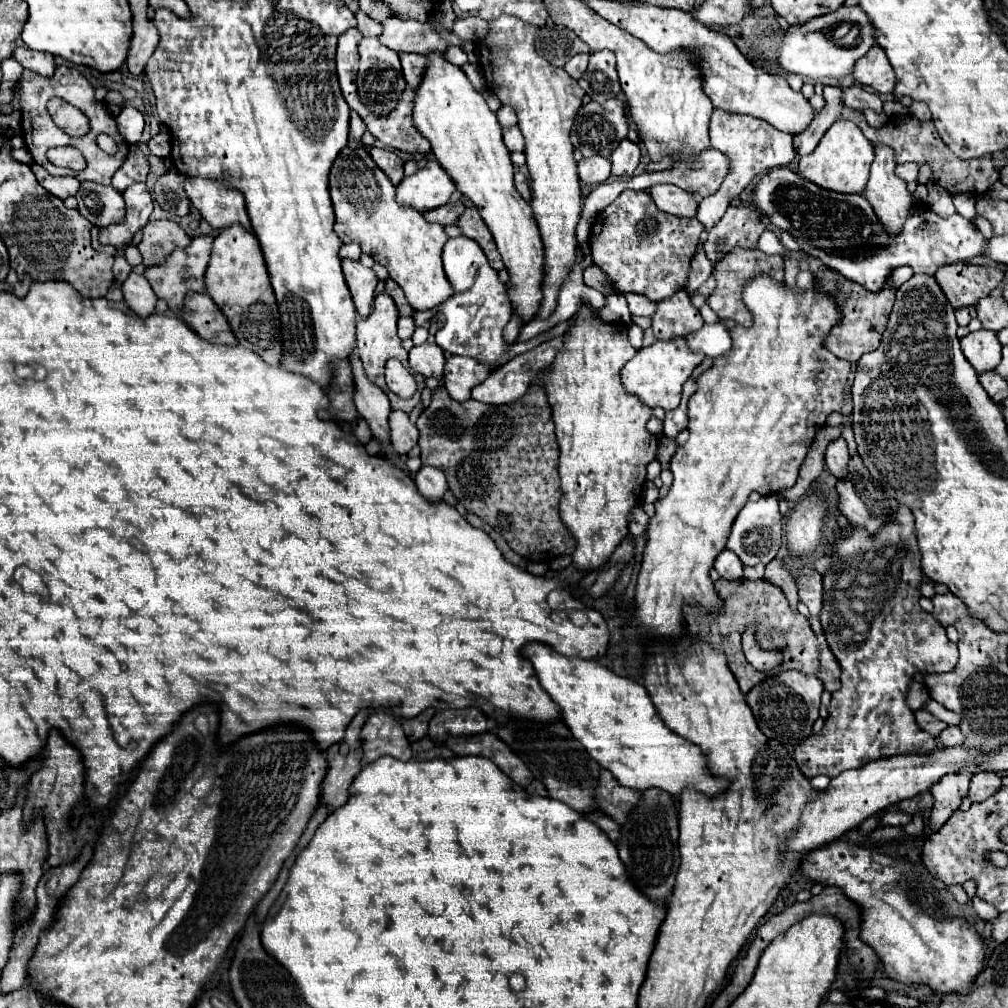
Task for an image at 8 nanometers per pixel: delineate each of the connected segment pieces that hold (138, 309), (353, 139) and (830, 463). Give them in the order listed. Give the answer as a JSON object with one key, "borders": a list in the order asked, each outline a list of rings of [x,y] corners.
{"borders":[[[[131,273],[127,277],[127,281],[123,283],[123,297],[127,307],[133,309],[139,317],[149,317],[151,313],[155,313],[157,297],[143,275]]],[[[351,111],[351,131],[349,131],[349,147],[357,149],[357,147],[365,147],[363,145],[363,133],[365,133],[365,123],[361,121],[361,117]]],[[[837,437],[835,441],[829,443],[827,453],[825,453],[825,465],[827,469],[837,477],[843,479],[847,477],[847,463],[849,463],[849,449],[843,437]]]]}

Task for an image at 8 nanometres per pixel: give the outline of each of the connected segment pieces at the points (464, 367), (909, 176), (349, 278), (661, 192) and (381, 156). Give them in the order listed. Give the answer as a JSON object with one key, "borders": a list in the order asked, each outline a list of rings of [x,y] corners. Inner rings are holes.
{"borders":[[[[451,355],[445,363],[445,389],[447,393],[463,403],[469,399],[471,389],[479,383],[483,383],[483,379],[493,371],[491,365],[483,365],[481,361],[469,359],[469,357],[461,357],[461,355]]],[[[903,163],[903,165],[897,165],[895,167],[895,175],[901,177],[903,181],[917,181],[917,171],[919,171],[919,165],[917,163]]],[[[343,259],[341,267],[343,267],[345,281],[349,285],[349,291],[351,291],[355,309],[357,309],[357,315],[363,319],[363,317],[367,317],[367,313],[371,313],[371,301],[375,297],[377,277],[375,277],[373,269],[363,267],[359,261]]],[[[655,185],[649,187],[649,193],[661,211],[677,217],[695,217],[697,213],[695,197],[675,185]]],[[[369,149],[369,155],[377,163],[377,167],[383,169],[383,173],[387,173],[387,177],[391,179],[393,185],[401,183],[401,179],[403,179],[403,161],[393,151]]]]}

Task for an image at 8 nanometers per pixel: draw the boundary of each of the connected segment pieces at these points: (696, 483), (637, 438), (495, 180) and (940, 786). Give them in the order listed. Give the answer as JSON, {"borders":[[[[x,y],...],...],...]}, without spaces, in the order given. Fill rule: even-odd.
{"borders":[[[[753,277],[747,287],[743,289],[743,301],[749,307],[749,311],[753,313],[753,327],[741,327],[741,325],[733,325],[731,327],[731,339],[733,339],[733,347],[729,353],[725,353],[723,357],[715,359],[715,365],[705,371],[699,379],[697,379],[697,391],[695,395],[691,395],[689,399],[689,439],[683,447],[677,449],[677,453],[671,459],[671,471],[673,471],[673,485],[669,489],[669,493],[661,499],[655,501],[655,515],[649,521],[647,527],[647,545],[643,551],[643,563],[641,563],[641,571],[639,571],[639,581],[637,581],[637,593],[635,593],[635,613],[633,613],[633,621],[631,625],[625,629],[625,639],[627,639],[627,653],[629,653],[629,667],[631,671],[637,671],[643,665],[643,655],[645,655],[645,647],[643,647],[643,637],[641,635],[663,635],[663,637],[673,637],[677,639],[683,631],[683,613],[681,607],[685,603],[689,605],[701,605],[707,611],[717,611],[721,607],[721,599],[713,589],[713,581],[709,577],[709,571],[713,567],[715,557],[725,549],[731,525],[737,517],[737,513],[741,511],[741,507],[747,503],[749,493],[757,491],[761,495],[771,495],[771,493],[779,493],[783,489],[789,489],[795,485],[797,475],[799,475],[799,467],[813,443],[815,433],[825,425],[825,419],[829,413],[839,411],[843,415],[851,415],[853,413],[853,403],[847,399],[845,395],[845,385],[851,373],[851,363],[835,357],[831,351],[823,349],[823,339],[825,335],[831,331],[831,327],[839,321],[839,309],[835,305],[835,301],[829,295],[817,293],[815,289],[807,289],[801,293],[793,293],[787,287],[779,285],[777,281],[773,281],[771,277]]],[[[583,303],[575,313],[571,327],[567,329],[567,341],[563,349],[555,355],[551,363],[551,373],[547,377],[547,395],[553,409],[555,433],[559,441],[559,475],[561,475],[561,519],[577,539],[573,561],[579,569],[599,569],[607,563],[615,547],[627,537],[627,519],[631,509],[641,501],[643,483],[647,479],[647,463],[655,459],[659,439],[647,431],[647,421],[651,419],[651,407],[643,405],[639,397],[625,391],[621,385],[621,369],[635,357],[637,349],[629,343],[629,327],[623,323],[603,321],[591,305]]],[[[429,53],[427,61],[429,65],[423,81],[415,91],[415,127],[429,139],[439,165],[457,183],[455,187],[475,203],[485,225],[489,227],[505,269],[509,271],[509,283],[505,285],[507,299],[513,313],[519,315],[521,323],[525,325],[539,311],[543,297],[541,287],[545,251],[533,209],[513,185],[513,163],[509,159],[509,149],[503,143],[501,125],[495,113],[487,107],[483,95],[473,89],[461,67],[447,63],[441,53]]],[[[969,773],[947,775],[947,777],[941,777],[931,787],[933,809],[931,809],[931,815],[929,815],[929,827],[931,827],[933,833],[939,831],[947,823],[951,813],[961,807],[961,801],[967,797],[969,779],[971,779]]]]}

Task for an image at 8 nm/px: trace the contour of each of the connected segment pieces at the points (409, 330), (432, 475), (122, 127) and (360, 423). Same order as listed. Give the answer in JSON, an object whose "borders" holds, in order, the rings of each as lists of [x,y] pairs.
{"borders":[[[[399,317],[399,337],[401,339],[409,339],[415,331],[415,323],[413,317]]],[[[423,465],[415,473],[415,483],[417,483],[419,493],[429,501],[443,499],[443,493],[447,491],[447,481],[443,477],[443,471],[435,469],[435,467],[429,467],[429,465]]],[[[125,107],[117,117],[117,129],[129,145],[139,143],[143,133],[143,115],[133,107]]],[[[357,417],[357,421],[355,421],[355,425],[353,425],[353,433],[355,433],[355,437],[365,445],[369,439],[371,439],[371,431],[369,431],[369,425],[367,425],[367,421],[363,421],[363,417]]]]}

